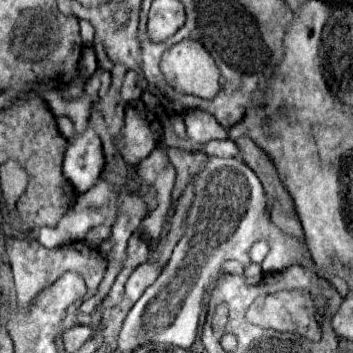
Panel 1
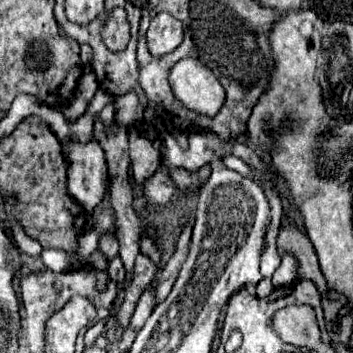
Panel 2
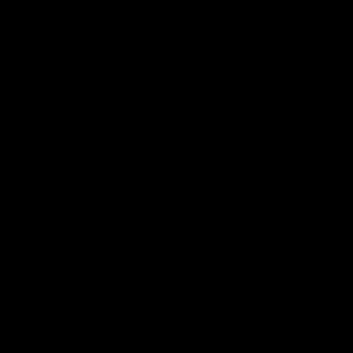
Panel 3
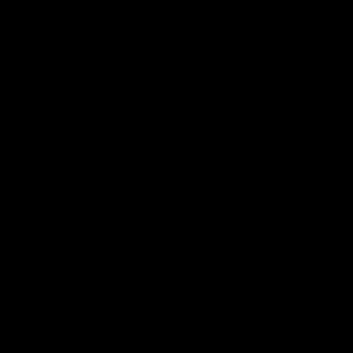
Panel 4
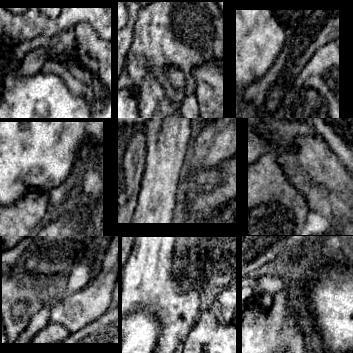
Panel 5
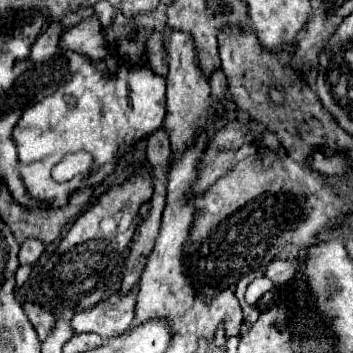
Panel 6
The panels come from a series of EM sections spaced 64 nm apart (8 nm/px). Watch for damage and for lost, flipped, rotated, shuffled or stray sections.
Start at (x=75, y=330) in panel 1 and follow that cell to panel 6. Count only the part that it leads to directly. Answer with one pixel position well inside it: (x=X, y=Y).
(x=81, y=342)

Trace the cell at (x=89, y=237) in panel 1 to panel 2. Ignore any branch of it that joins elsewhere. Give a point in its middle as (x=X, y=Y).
(x=109, y=246)

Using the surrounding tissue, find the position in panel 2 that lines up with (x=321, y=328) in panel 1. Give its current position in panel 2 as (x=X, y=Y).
(x=333, y=340)

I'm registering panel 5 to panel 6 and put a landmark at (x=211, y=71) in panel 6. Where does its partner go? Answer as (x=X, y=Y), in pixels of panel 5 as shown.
(x=181, y=84)

